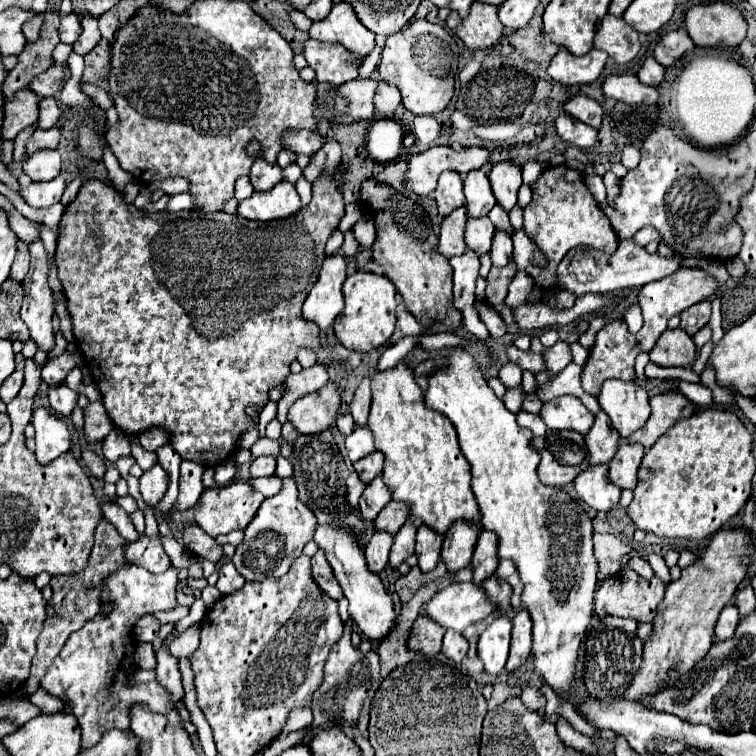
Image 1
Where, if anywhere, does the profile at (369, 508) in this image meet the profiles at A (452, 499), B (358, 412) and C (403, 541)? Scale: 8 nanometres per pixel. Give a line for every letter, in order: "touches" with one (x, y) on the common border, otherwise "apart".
A: touches (387, 486)
B: apart
C: apart

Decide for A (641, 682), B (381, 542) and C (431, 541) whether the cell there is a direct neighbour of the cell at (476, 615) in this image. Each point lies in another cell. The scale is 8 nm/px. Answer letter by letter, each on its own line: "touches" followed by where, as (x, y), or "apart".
A: apart
B: apart
C: apart

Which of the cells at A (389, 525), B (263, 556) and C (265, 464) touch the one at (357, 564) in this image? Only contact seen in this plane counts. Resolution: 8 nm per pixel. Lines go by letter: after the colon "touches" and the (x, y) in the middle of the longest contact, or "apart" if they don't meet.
A: apart
B: touches (314, 531)
C: apart

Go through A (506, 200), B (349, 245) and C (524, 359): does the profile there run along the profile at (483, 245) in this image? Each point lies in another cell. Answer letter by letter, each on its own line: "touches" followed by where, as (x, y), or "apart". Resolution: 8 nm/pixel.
A: apart
B: apart
C: apart

